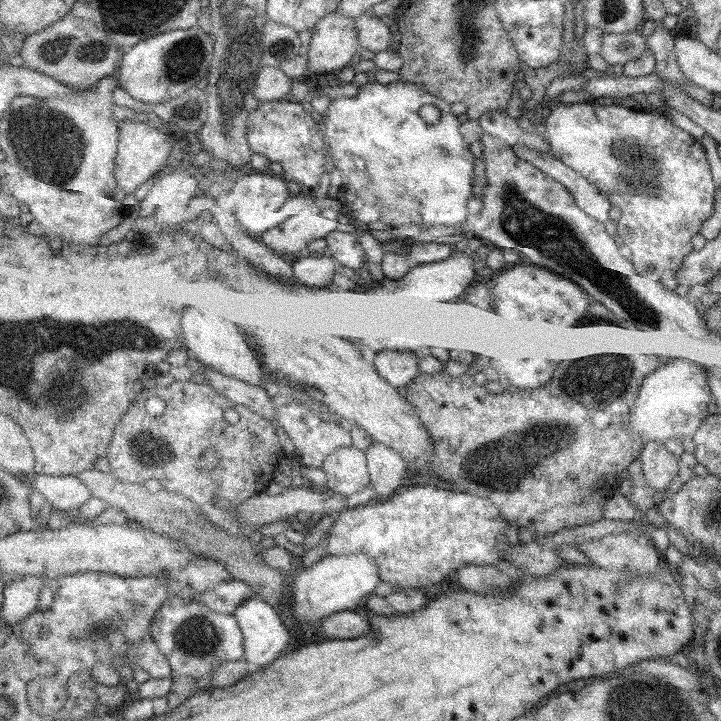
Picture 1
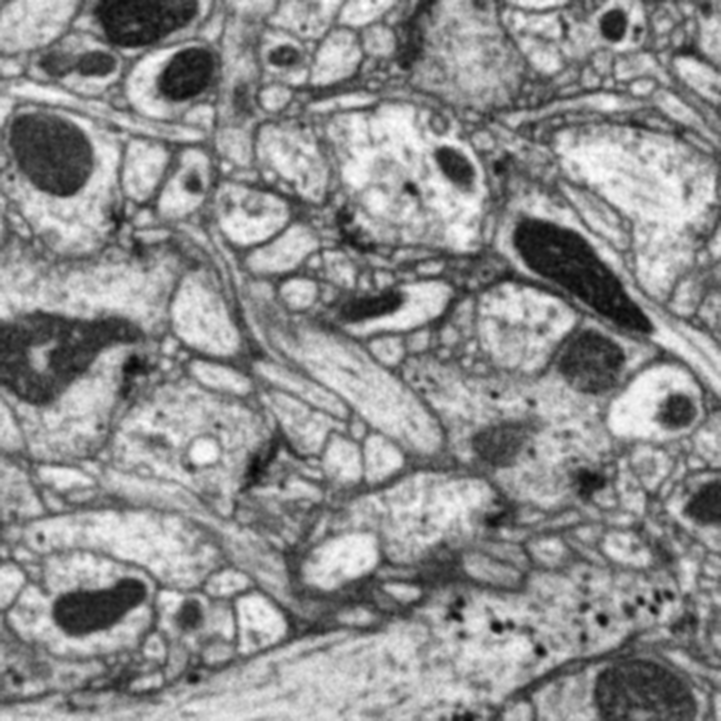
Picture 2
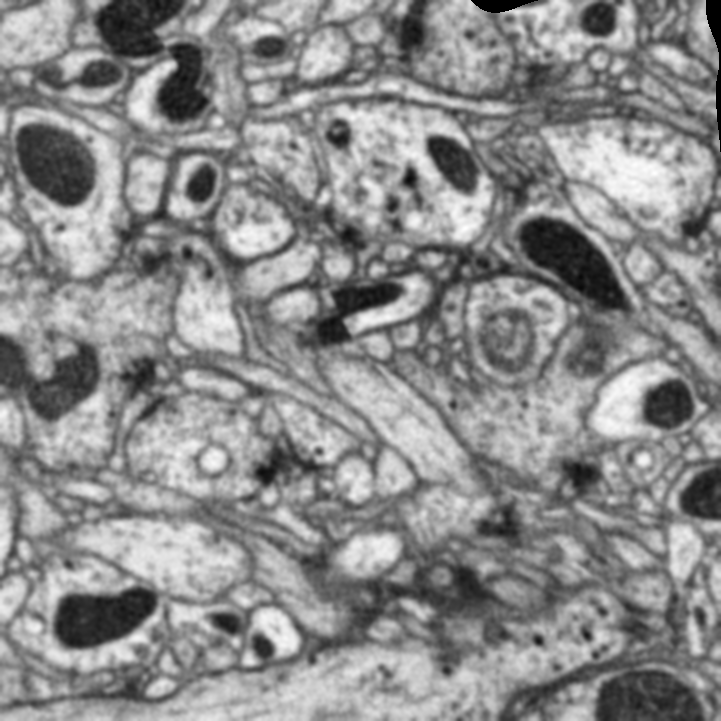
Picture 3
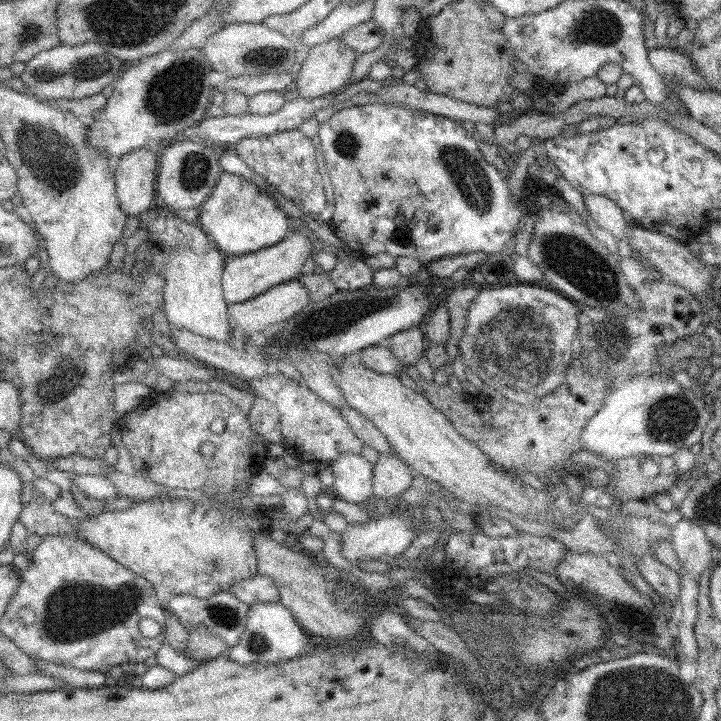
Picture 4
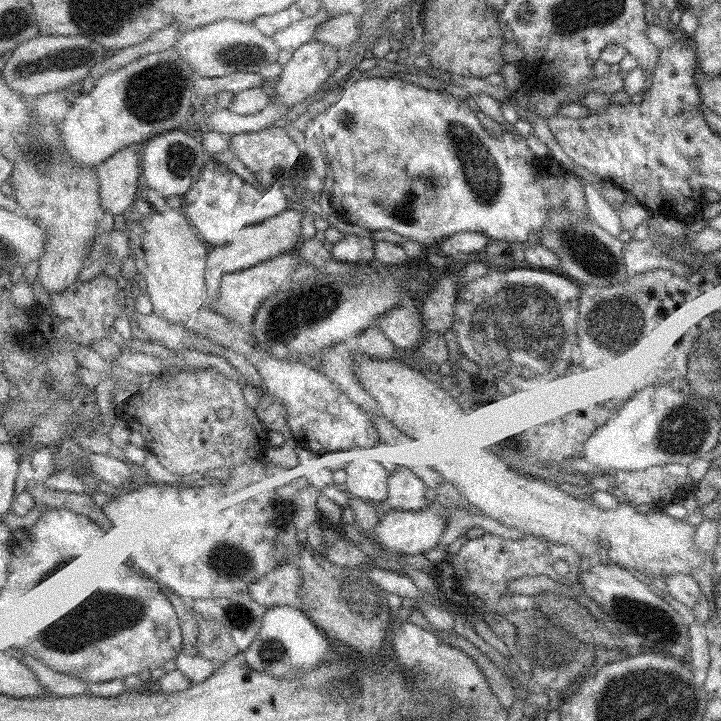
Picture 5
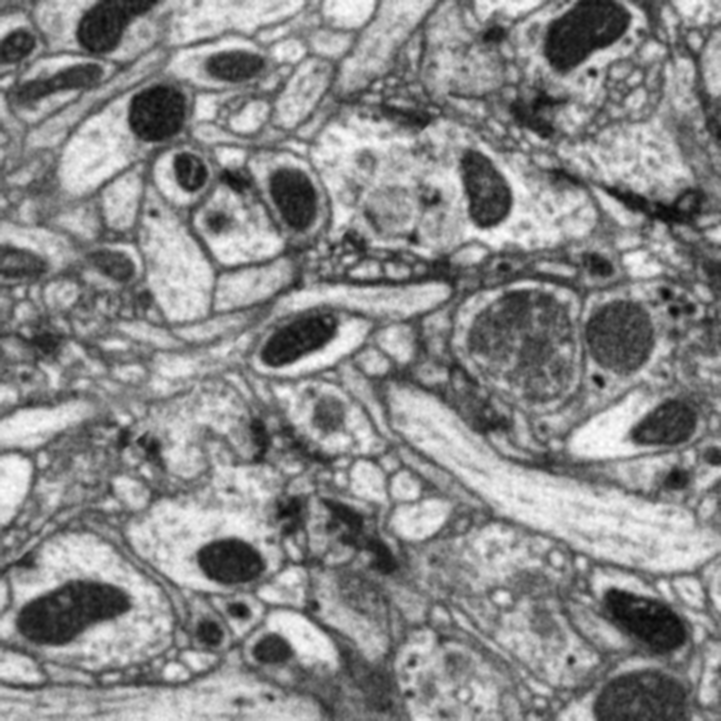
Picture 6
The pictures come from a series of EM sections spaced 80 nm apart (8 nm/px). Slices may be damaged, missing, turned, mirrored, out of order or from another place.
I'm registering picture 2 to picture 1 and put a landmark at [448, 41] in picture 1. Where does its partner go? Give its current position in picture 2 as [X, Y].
[456, 50]

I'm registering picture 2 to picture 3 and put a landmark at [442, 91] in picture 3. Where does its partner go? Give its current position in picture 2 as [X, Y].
[449, 100]

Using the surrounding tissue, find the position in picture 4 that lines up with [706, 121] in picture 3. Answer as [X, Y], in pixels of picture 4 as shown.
[713, 130]

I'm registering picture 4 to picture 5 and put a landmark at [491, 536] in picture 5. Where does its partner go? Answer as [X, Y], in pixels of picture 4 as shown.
[478, 531]

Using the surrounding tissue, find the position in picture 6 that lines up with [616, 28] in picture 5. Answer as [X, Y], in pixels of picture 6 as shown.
[621, 43]

